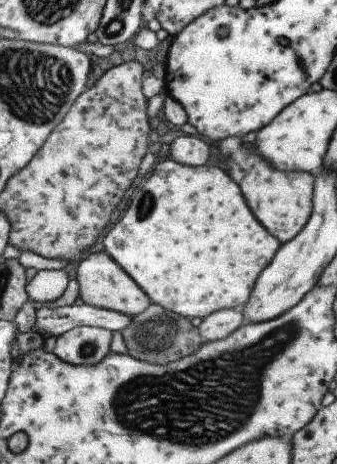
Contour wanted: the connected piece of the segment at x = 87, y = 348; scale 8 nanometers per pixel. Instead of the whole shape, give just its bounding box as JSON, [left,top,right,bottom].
[54,326,112,367]

